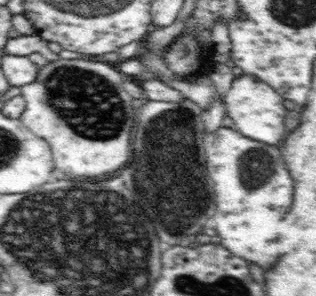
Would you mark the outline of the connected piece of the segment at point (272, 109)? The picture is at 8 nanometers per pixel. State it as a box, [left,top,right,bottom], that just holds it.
[225,74,286,146]

